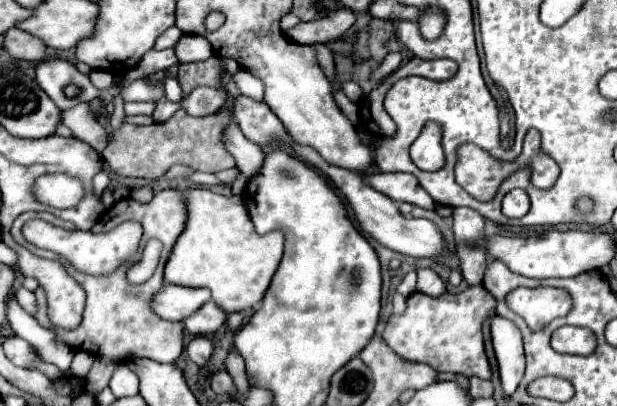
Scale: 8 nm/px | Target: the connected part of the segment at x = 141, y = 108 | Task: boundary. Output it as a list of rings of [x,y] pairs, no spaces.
[[[124,103],[126,115],[152,115],[156,103]]]

